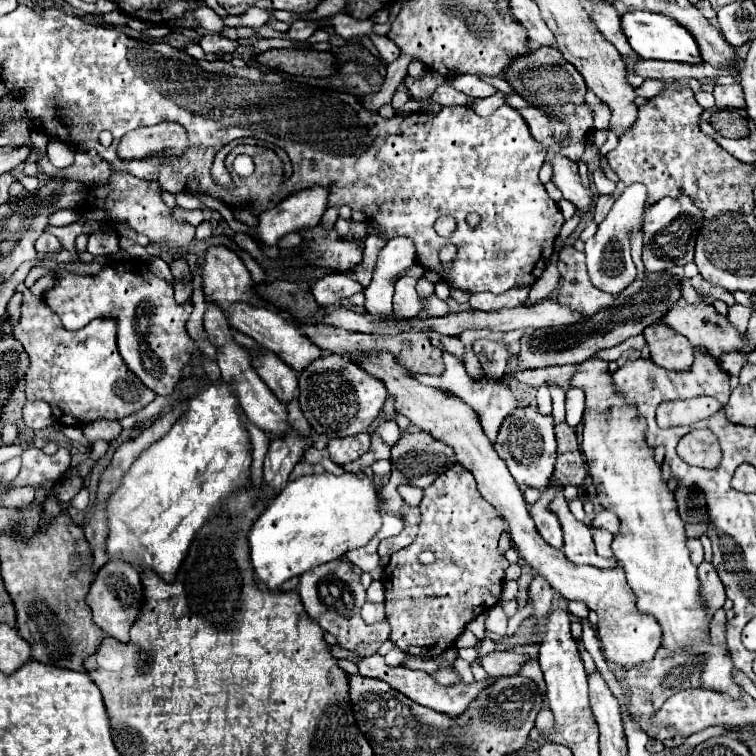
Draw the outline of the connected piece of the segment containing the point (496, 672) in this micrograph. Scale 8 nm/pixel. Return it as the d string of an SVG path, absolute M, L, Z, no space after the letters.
M492 651L488 655L482 655L482 667L492 677L510 677L520 671L520 667L530 659L530 655L518 655L510 651Z

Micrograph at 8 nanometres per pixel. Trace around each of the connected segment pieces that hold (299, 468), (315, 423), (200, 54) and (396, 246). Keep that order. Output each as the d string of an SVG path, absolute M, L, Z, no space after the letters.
M298 463L292 473L290 473L290 481L302 477L302 475L312 475L312 473L318 473L318 465L308 465L308 463Z
M322 355L300 373L300 409L312 431L326 437L348 437L366 431L386 401L386 385L344 355Z
M194 41L186 43L186 45L184 45L184 51L186 51L188 55L192 55L194 59L220 59L220 57L214 57L214 55L206 55L206 53L200 49L200 45L194 43Z
M392 239L380 251L372 271L372 283L364 289L366 309L370 315L392 315L392 295L396 277L416 261L410 239Z

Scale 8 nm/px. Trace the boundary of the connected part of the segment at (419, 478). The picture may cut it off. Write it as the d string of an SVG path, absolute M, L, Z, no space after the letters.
M406 431L400 435L398 443L392 445L392 475L402 473L402 485L428 487L440 471L446 471L456 457L450 447L432 439L424 431Z

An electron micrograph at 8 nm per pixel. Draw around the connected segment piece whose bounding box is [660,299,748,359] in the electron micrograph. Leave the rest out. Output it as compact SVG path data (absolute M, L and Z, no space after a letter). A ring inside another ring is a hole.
M684 299L676 301L672 305L672 309L668 309L668 313L660 319L664 325L668 325L670 329L674 329L676 333L682 333L684 337L690 339L692 345L704 345L708 347L710 355L714 359L718 359L720 355L726 355L726 353L742 353L744 351L744 345L748 343L746 339L746 333L740 333L736 331L736 327L728 321L726 315L720 315L714 305L708 305L708 303L698 303L698 305L688 305Z

